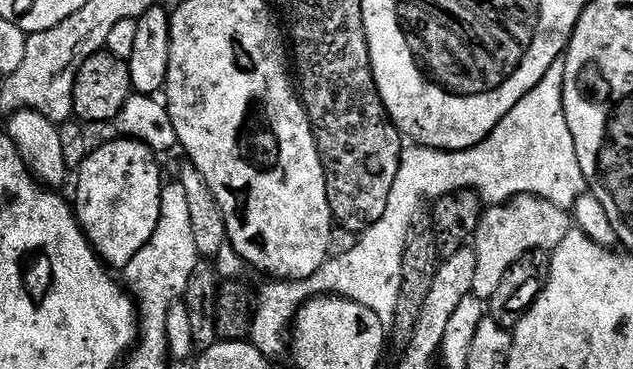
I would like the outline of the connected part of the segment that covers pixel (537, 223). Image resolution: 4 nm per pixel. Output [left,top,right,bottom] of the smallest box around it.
[472,197,573,303]

